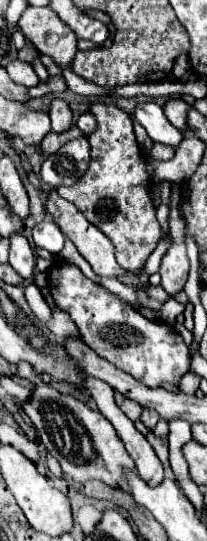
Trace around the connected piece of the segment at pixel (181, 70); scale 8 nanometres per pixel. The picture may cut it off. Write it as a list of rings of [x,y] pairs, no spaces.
[[[179,55],[179,59],[175,61],[175,67],[173,67],[173,75],[177,77],[177,81],[187,81],[187,77],[191,75],[191,65],[189,65],[187,55]]]

